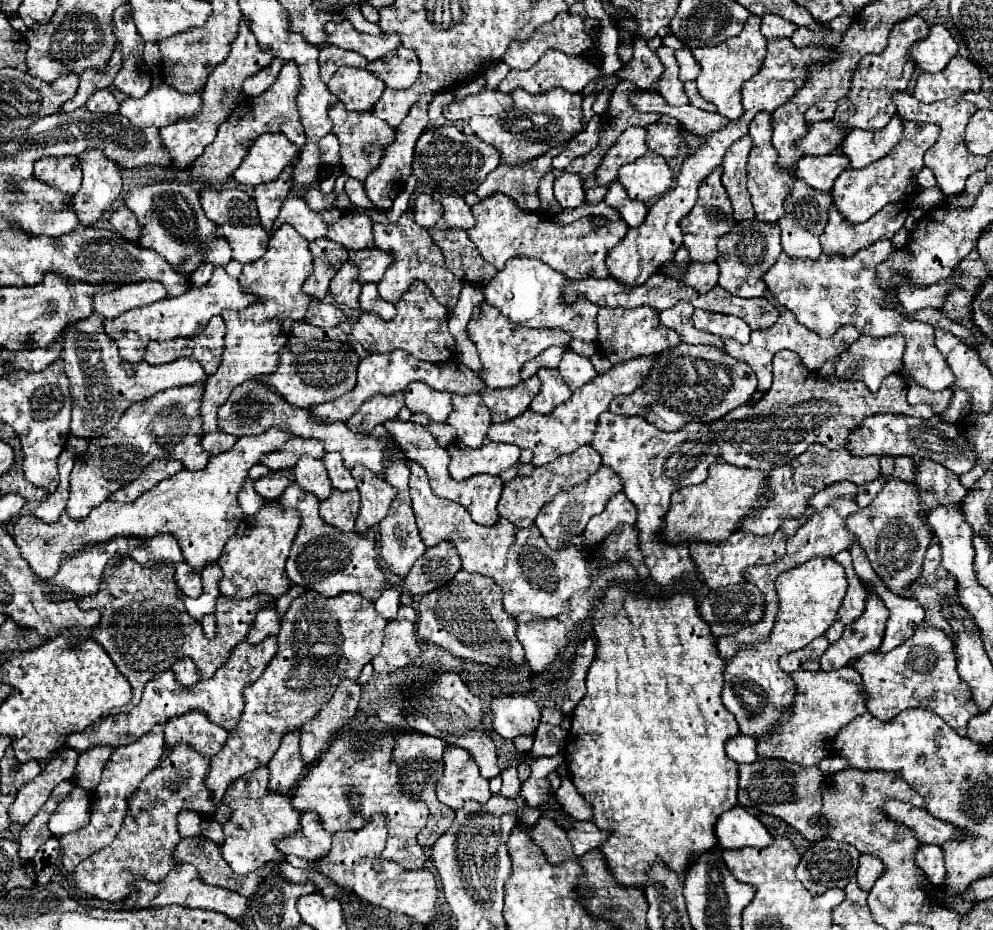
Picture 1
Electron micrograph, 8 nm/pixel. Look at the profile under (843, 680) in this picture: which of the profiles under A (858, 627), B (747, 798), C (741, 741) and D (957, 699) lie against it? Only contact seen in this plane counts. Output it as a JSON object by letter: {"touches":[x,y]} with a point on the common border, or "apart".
{"A":{"touches":[833,669]},"B":{"touches":[788,761]},"C":{"touches":[755,749]},"D":{"touches":[862,687]}}

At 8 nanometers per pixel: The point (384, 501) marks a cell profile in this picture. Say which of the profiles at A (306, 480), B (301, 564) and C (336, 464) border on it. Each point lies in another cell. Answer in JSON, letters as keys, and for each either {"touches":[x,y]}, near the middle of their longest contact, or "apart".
{"A":"apart","B":{"touches":[363,532]},"C":{"touches":[354,478]}}

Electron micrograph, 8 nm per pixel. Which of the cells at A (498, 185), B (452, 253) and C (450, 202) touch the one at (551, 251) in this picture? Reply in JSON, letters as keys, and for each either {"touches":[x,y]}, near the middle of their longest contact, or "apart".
{"A":{"touches":[512,202]},"B":{"touches":[479,252]},"C":{"touches":[473,217]}}

